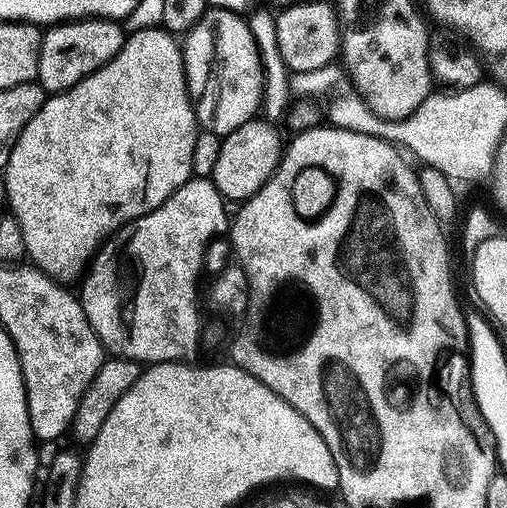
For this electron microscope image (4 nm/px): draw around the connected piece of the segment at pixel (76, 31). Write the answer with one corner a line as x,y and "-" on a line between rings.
82,18
49,25
40,39
36,73
40,87
49,95
68,90
78,84
78,80
90,76
90,72
102,68
102,64
118,56
125,37
121,23
110,18

